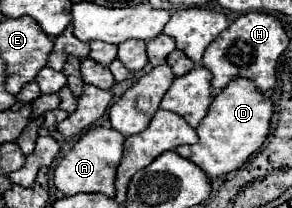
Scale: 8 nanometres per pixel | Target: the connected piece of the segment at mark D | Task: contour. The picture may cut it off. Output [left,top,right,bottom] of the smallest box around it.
[174,79,272,177]

